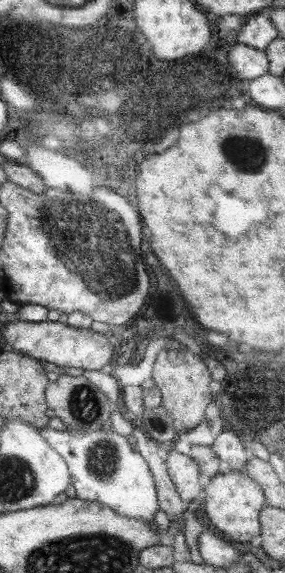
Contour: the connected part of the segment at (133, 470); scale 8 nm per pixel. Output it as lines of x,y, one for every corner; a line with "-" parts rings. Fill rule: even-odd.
49,427
40,431
43,438
67,461
72,485
80,499
106,504
119,514
154,524
158,510
155,477
150,464
139,451
131,448
125,435
112,430
85,432
66,429
61,432

